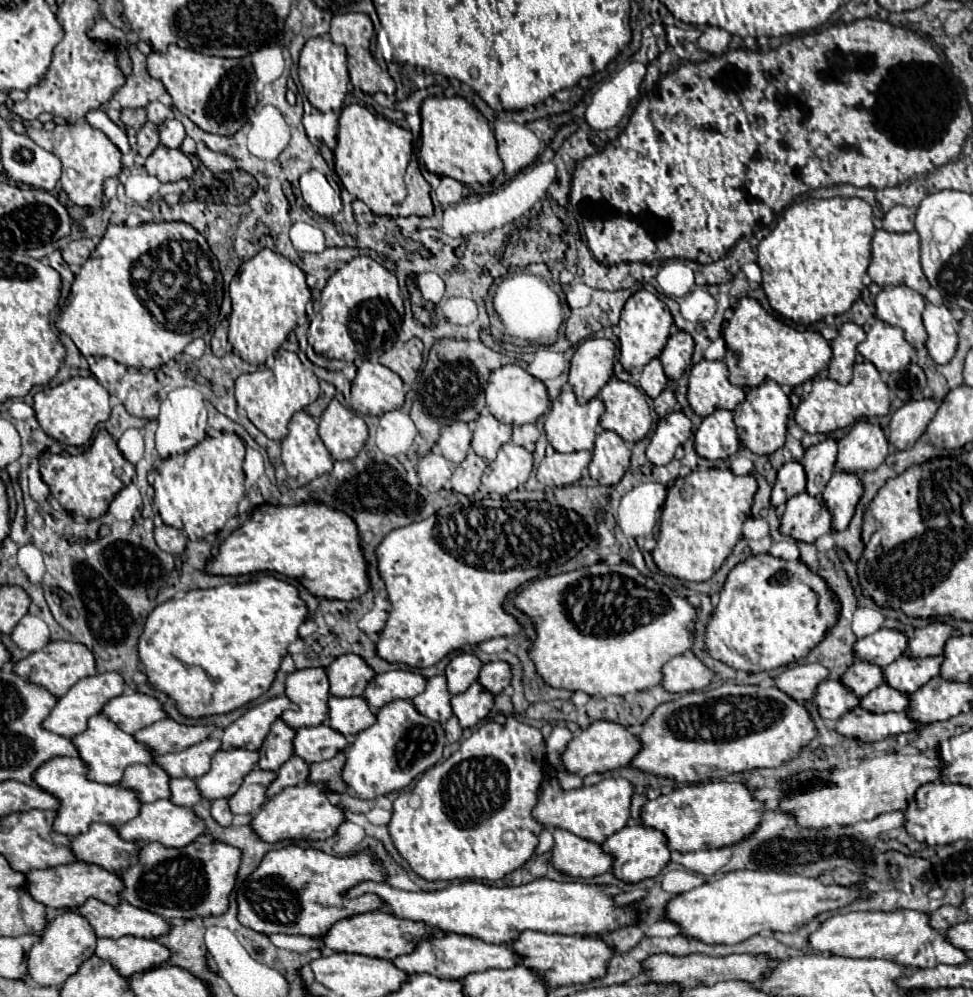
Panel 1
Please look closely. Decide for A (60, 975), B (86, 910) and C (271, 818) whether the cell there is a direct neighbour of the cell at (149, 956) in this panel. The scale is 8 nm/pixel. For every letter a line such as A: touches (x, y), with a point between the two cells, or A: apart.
A: touches (96, 946)
B: touches (127, 934)
C: apart

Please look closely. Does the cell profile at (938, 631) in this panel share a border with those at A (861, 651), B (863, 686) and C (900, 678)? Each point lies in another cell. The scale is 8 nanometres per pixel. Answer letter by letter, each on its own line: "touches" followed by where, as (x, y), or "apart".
A: touches (908, 643)
B: apart
C: touches (923, 656)

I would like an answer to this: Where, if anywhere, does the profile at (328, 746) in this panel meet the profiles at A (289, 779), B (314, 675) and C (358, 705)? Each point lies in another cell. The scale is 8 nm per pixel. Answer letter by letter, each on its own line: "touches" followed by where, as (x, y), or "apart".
A: touches (302, 758)
B: touches (311, 725)
C: touches (336, 729)

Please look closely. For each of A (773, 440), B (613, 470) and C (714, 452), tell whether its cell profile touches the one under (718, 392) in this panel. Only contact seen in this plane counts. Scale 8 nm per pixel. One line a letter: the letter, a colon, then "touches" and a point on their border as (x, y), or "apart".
A: touches (738, 403)
B: apart
C: touches (715, 410)

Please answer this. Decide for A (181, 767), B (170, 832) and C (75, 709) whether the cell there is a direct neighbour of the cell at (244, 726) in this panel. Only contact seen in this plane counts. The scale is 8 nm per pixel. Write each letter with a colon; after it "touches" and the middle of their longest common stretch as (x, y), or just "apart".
A: touches (220, 741)
B: apart
C: apart

